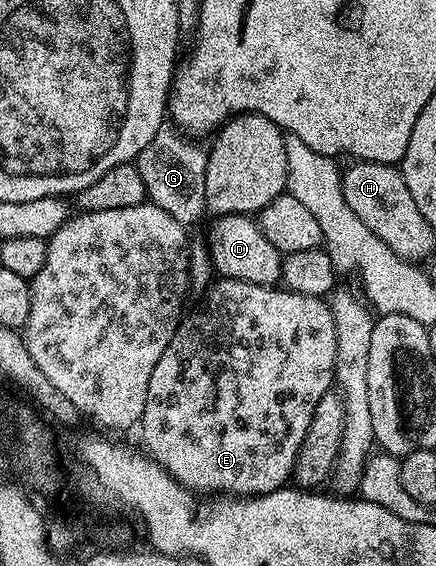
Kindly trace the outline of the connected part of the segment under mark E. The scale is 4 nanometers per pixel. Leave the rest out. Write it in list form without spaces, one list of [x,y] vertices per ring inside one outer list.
[[[227,278],[217,279],[203,293],[203,296],[204,301],[201,302],[200,309],[190,313],[189,316],[187,313],[181,319],[180,324],[176,327],[174,338],[170,338],[170,346],[166,346],[166,350],[162,350],[162,358],[158,358],[158,366],[154,366],[154,374],[150,374],[146,410],[138,425],[138,433],[140,432],[141,438],[144,439],[142,448],[182,487],[189,488],[191,492],[223,494],[237,498],[265,496],[289,483],[300,447],[304,445],[304,439],[310,430],[310,422],[314,418],[318,402],[333,387],[336,370],[336,335],[334,334],[332,309],[329,301],[319,296],[290,292],[283,286],[269,286]]]

